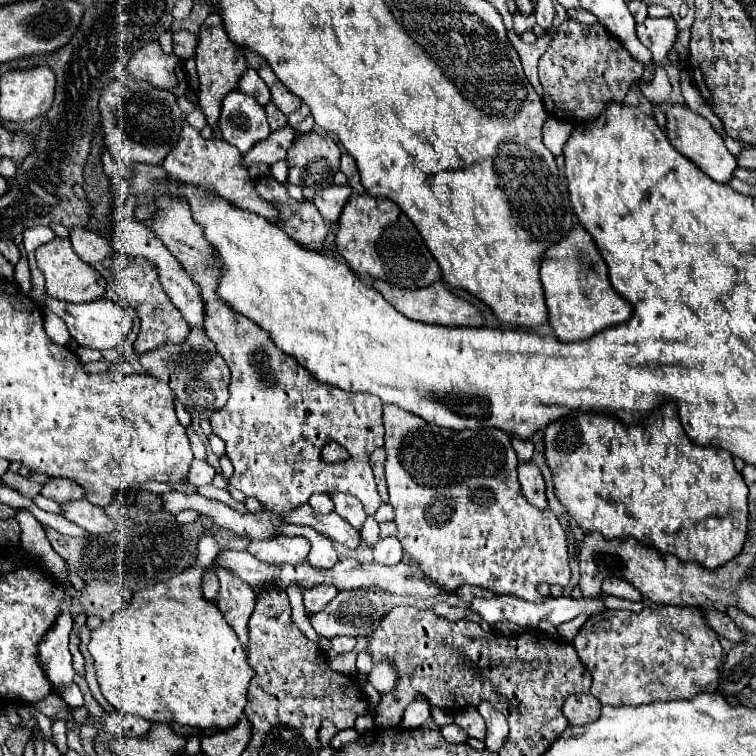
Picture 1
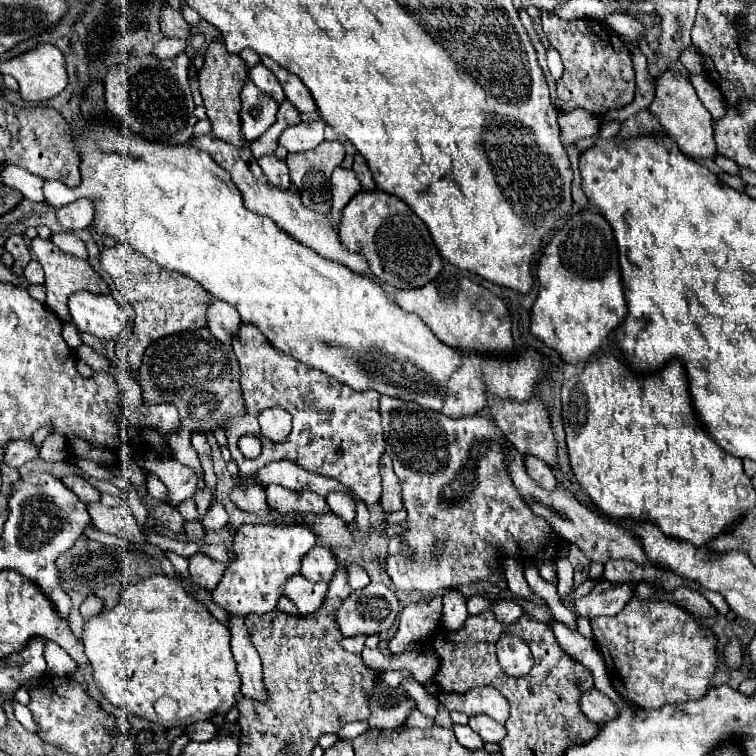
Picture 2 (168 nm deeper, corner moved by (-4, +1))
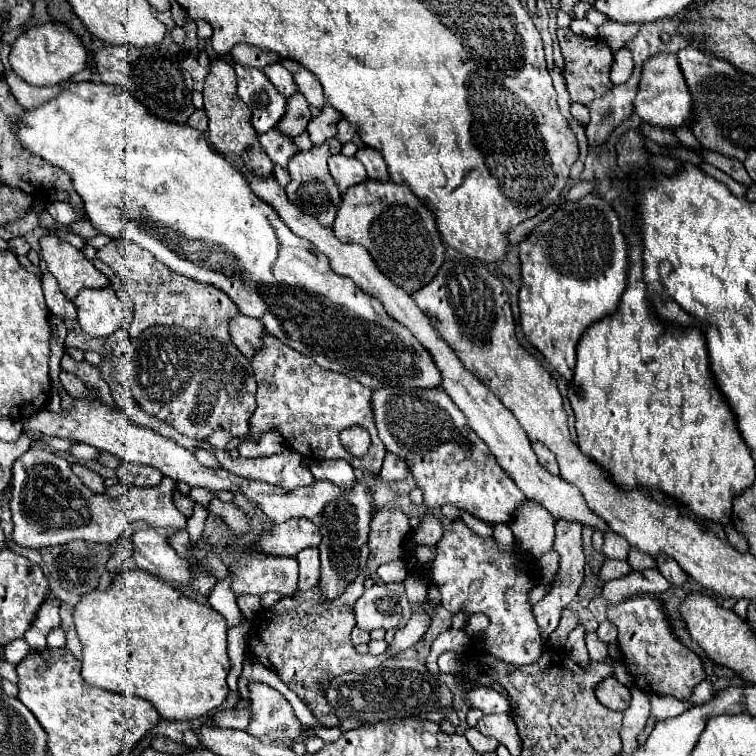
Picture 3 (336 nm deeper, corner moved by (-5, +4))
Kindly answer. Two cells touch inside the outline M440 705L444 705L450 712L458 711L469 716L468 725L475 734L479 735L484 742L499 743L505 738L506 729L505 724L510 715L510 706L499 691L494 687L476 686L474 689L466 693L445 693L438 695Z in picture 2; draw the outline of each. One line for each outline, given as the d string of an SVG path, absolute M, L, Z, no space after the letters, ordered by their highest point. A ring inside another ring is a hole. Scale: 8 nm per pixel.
M476 686L466 693L439 694L438 701L450 712L457 710L468 716L487 715L503 726L510 715L507 699L494 687L489 686Z
M477 714L469 716L468 725L484 742L499 743L505 738L505 726L495 722L492 717L487 715Z

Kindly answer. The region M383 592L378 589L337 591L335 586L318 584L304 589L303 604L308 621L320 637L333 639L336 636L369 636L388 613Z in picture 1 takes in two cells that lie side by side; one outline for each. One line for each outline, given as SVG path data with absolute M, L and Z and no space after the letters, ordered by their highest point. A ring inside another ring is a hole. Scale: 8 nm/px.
M318 584L318 586L304 589L303 604L305 605L305 612L307 615L318 614L337 594L338 591L335 586L328 584Z
M378 589L343 590L327 603L318 614L308 615L308 621L320 637L369 636L388 613L383 592Z

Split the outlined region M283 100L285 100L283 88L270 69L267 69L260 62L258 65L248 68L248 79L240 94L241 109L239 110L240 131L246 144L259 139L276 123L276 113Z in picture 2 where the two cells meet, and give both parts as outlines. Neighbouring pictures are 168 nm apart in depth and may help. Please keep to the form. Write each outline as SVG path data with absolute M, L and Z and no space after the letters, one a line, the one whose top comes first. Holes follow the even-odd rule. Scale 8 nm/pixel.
M259 62L258 65L248 68L248 78L253 81L253 84L258 87L263 93L267 93L270 97L276 101L277 104L281 104L285 100L285 94L282 86L270 69L263 66Z
M249 78L241 90L240 101L240 131L246 144L250 144L276 123L279 104Z

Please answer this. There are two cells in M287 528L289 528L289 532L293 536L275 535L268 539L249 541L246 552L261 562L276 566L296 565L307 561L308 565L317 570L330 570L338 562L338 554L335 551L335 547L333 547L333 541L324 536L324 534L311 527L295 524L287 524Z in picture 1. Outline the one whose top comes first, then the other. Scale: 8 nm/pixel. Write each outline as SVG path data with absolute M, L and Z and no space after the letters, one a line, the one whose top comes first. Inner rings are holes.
M287 524L289 532L301 535L310 542L310 552L306 561L317 570L330 570L338 562L338 554L331 539L307 526Z
M275 535L268 539L249 541L246 552L269 565L296 565L306 562L310 542L301 535Z

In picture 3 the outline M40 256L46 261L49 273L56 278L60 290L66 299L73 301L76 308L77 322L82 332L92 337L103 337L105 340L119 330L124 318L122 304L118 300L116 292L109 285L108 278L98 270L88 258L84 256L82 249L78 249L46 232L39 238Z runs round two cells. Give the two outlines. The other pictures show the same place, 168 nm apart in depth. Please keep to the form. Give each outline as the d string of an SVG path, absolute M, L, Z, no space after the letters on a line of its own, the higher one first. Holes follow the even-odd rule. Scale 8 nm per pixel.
M46 232L43 237L40 237L39 243L40 256L48 264L49 273L58 281L60 290L62 290L66 299L73 301L81 288L98 289L108 287L108 278L84 256L82 249L78 249L73 244L65 242L64 239L53 235L52 232Z
M110 285L107 288L81 288L73 305L82 332L105 340L119 330L124 318L122 304Z

